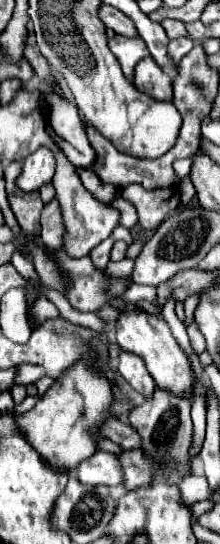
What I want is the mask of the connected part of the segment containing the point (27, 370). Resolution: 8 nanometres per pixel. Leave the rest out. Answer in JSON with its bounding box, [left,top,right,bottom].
[17,365,45,385]

